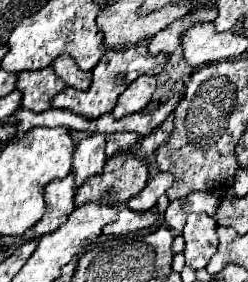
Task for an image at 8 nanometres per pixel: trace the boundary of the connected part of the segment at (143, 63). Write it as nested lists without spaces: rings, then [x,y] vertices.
[[[148,41],[144,43],[136,43],[136,47],[128,47],[124,51],[108,51],[100,63],[94,67],[94,79],[92,79],[92,85],[90,89],[86,91],[78,91],[78,89],[72,89],[68,87],[66,91],[58,93],[52,107],[58,107],[58,109],[68,109],[68,111],[74,111],[78,115],[84,115],[88,119],[98,119],[100,115],[104,113],[110,113],[118,101],[118,97],[126,91],[126,87],[136,79],[140,77],[142,73],[148,73],[148,75],[158,75],[164,67],[166,59],[164,55],[150,55],[148,53]]]

